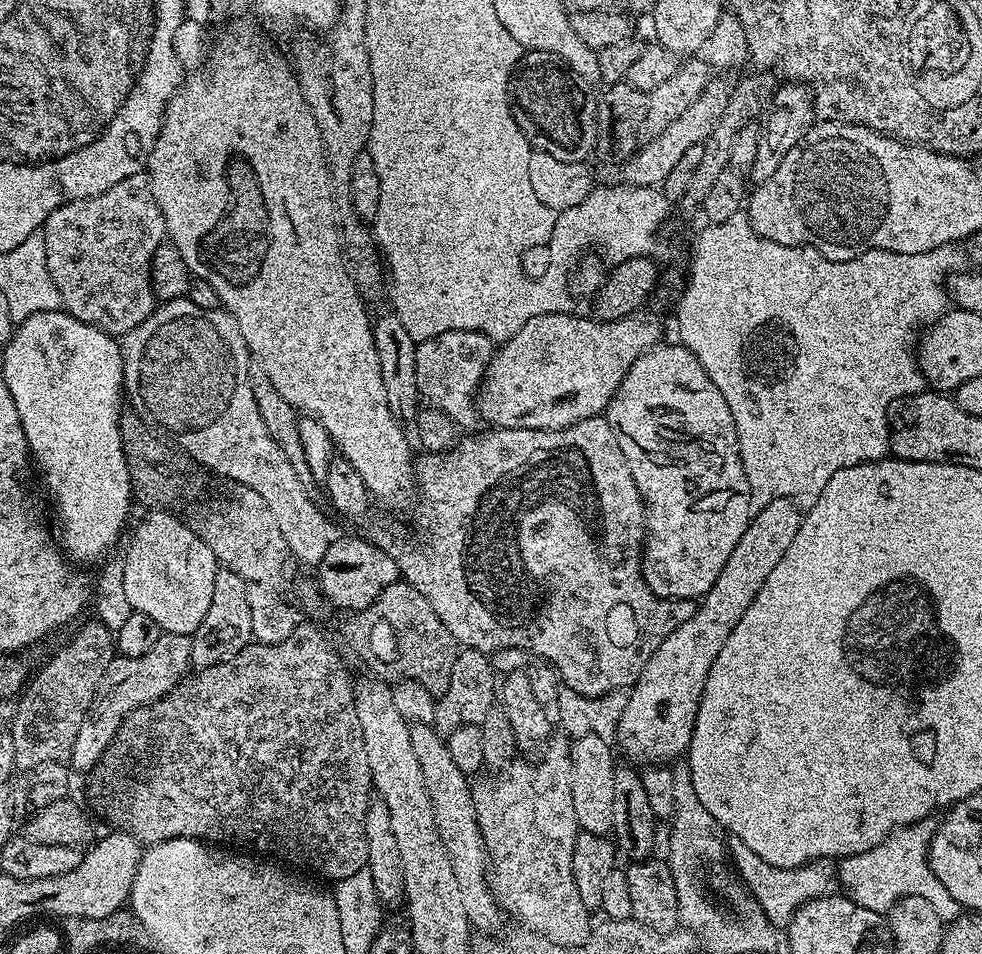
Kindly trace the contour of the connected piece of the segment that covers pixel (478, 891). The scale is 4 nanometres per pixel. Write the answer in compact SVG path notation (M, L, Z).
M420 722L412 728L412 745L418 766L422 766L422 778L430 794L434 810L434 822L446 846L450 866L454 866L454 878L458 878L458 891L462 894L462 906L466 906L466 918L473 929L480 934L492 934L500 924L502 909L496 903L492 887L488 884L488 855L484 853L482 834L478 830L476 811L472 805L472 789L469 777L450 758L445 737L436 733L435 728Z

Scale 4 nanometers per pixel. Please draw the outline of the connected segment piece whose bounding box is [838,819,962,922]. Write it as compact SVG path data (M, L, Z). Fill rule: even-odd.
M926 819L905 824L895 828L885 840L874 846L874 850L843 857L838 864L838 882L842 888L844 886L848 899L858 906L866 906L866 910L887 914L902 898L913 896L930 902L945 922L957 919L962 912L960 903L950 898L950 890L946 890L946 886L938 882L934 870L930 870L928 847L934 831L932 823L931 819Z

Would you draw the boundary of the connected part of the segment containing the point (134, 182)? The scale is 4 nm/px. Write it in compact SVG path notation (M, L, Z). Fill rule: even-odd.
M147 171L130 174L122 178L122 182L114 182L114 186L104 189L102 194L62 205L50 214L42 231L46 242L46 266L54 286L58 288L63 311L116 338L146 322L146 318L156 311L158 301L152 289L150 264L154 250L165 243L166 233L162 210L158 210Z

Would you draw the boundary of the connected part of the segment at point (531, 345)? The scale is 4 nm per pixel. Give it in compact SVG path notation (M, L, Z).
M649 310L632 312L621 320L575 316L575 311L538 314L493 351L476 397L479 419L492 428L562 430L579 420L599 416L616 396L630 366L644 352L661 343L660 320Z

